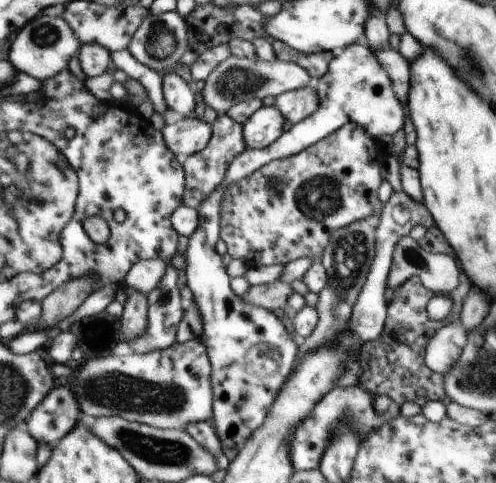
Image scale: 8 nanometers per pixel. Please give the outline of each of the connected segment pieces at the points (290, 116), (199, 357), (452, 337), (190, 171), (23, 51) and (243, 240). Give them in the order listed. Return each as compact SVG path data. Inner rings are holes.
M311 83L303 89L279 94L273 105L283 112L288 122L296 124L312 116L320 108L320 101L320 94L316 92L315 84Z
M200 338L183 343L176 341L170 348L152 350L148 354L101 356L94 351L94 355L66 380L83 414L118 415L159 429L185 431L186 426L208 423L214 417L215 390L210 354Z
M460 320L439 329L425 350L427 365L440 374L448 374L466 346L467 334Z
M228 113L218 115L211 125L211 139L206 148L200 152L188 156L182 162L187 174L187 186L184 196L184 203L192 208L198 208L203 200L206 200L226 178L228 166L234 157L246 149L244 136L242 136L242 124L232 120Z
M40 15L32 22L28 22L28 26L23 26L22 29L14 33L7 42L3 54L16 70L20 70L40 82L56 77L66 70L72 56L78 55L80 46L82 46L80 39L72 30L67 19Z
M348 123L326 138L304 148L302 152L282 159L275 159L258 168L250 176L230 184L222 200L222 239L227 252L241 259L249 267L258 265L288 265L299 258L319 262L324 249L331 244L334 234L356 221L381 214L382 202L378 200L378 188L382 184L382 166L386 151L366 134L367 129L356 123Z

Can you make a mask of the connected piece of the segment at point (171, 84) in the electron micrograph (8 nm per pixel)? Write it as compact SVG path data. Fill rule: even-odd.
M176 72L166 73L162 77L163 95L168 108L182 116L188 116L196 104L194 90L191 90L186 80Z

